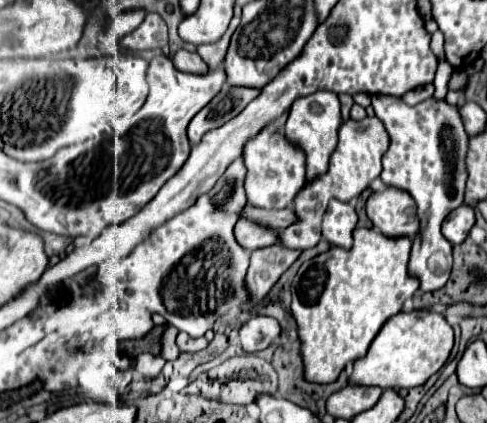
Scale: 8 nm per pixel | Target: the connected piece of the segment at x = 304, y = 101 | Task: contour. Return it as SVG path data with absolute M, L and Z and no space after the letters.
M317 90L317 94L309 94L305 98L297 98L291 106L291 116L285 122L285 138L299 146L305 152L305 170L307 170L307 182L313 182L313 178L325 174L329 166L329 156L333 154L337 146L337 128L341 126L341 104L337 94L329 90Z

